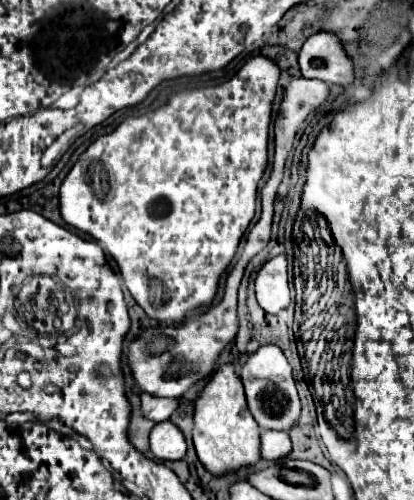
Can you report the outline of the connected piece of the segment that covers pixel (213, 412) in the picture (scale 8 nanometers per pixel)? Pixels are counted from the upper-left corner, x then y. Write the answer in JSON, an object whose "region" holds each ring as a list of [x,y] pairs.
{"region":[[[233,365],[219,367],[197,397],[193,443],[199,461],[215,477],[237,473],[239,469],[251,467],[261,459],[261,431],[255,419],[249,415],[243,395],[243,383],[235,375]]]}

